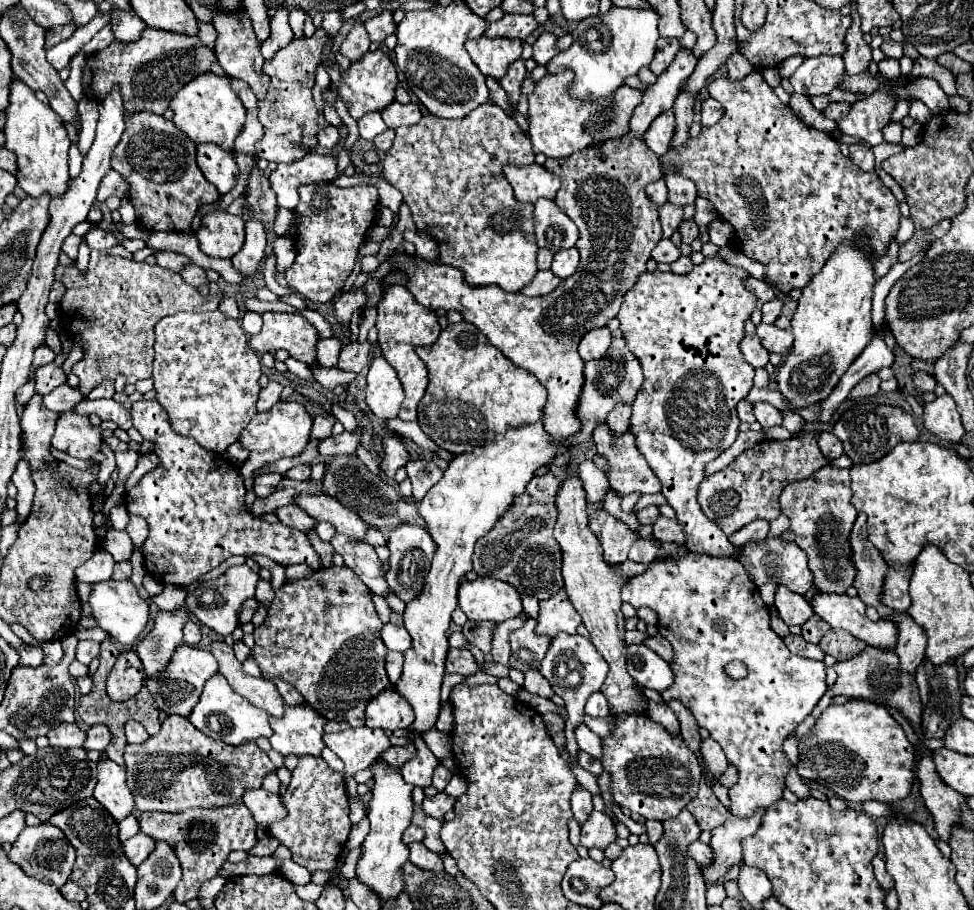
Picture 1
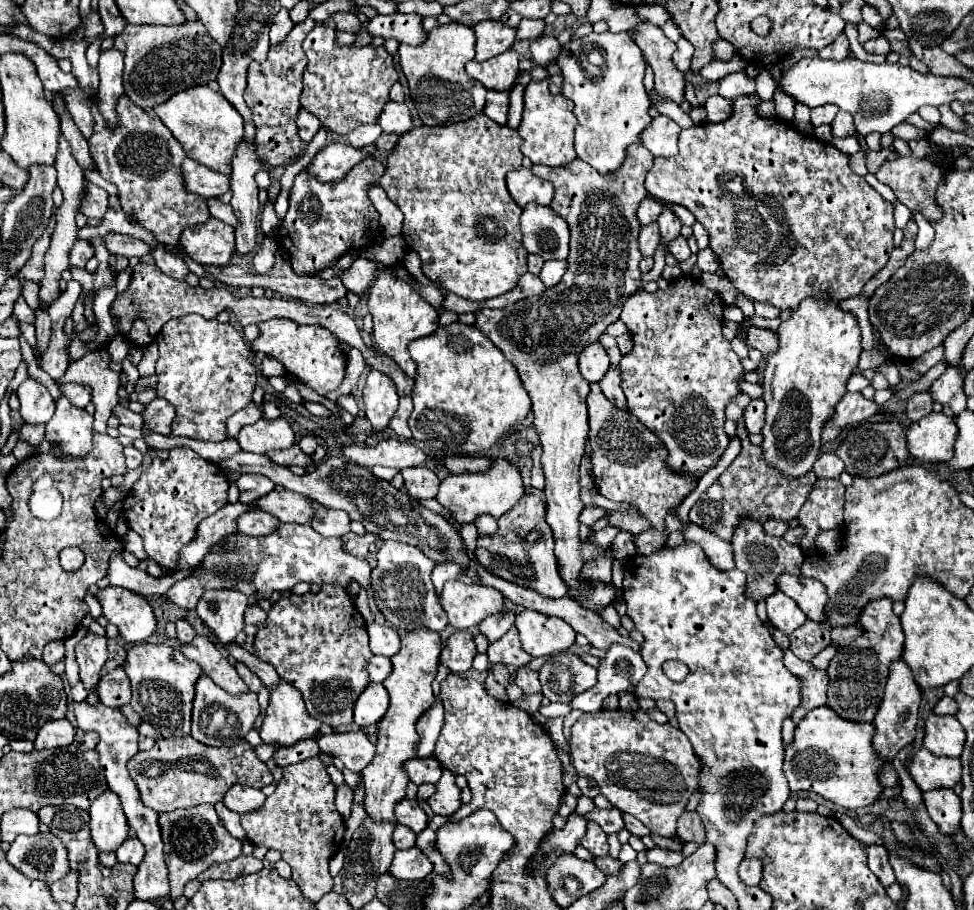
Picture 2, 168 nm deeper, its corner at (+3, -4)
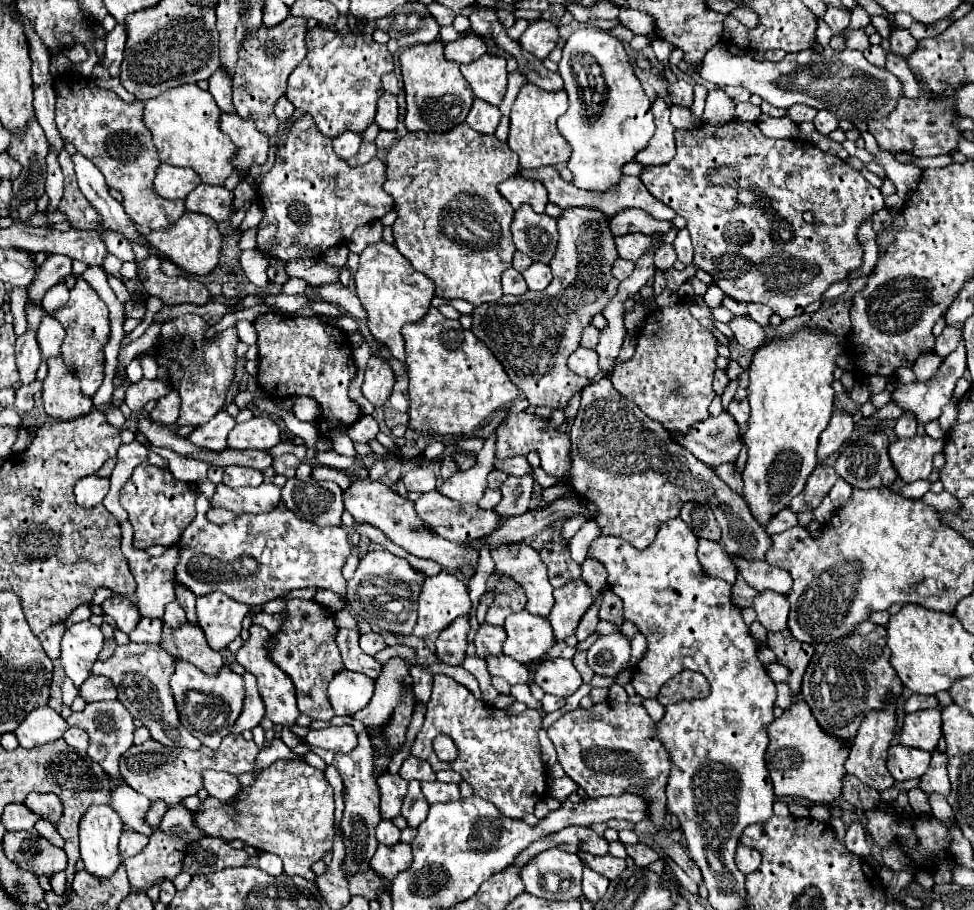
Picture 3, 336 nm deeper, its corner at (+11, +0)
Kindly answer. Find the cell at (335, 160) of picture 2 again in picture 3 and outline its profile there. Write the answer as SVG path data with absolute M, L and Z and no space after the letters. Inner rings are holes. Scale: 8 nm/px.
M362 142L362 146L360 146L360 150L358 150L358 154L354 156L354 158L350 158L348 160L348 164L350 166L362 166L362 164L366 164L366 162L370 162L374 156L376 156L376 144L368 144L368 142Z

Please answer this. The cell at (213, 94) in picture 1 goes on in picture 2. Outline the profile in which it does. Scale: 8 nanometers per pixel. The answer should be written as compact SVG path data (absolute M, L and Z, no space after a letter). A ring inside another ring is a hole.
M194 86L174 94L164 104L154 106L154 112L166 124L166 128L178 138L188 158L194 158L222 174L230 174L234 150L238 148L244 136L244 120L220 92L214 92L210 86Z

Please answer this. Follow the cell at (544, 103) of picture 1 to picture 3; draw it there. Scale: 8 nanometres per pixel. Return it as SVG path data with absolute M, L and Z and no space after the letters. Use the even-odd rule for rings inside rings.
M524 84L516 96L514 108L510 112L510 134L508 146L518 154L520 168L532 170L540 166L556 166L564 164L570 158L570 146L560 136L556 128L556 120L568 108L568 96L564 90L560 92L546 92L538 86Z

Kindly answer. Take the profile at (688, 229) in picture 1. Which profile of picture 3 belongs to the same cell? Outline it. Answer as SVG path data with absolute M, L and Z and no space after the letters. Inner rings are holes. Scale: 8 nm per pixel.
M664 244L656 250L654 254L654 266L658 270L668 270L672 268L672 264L676 262L676 252L674 252L674 246L672 244Z

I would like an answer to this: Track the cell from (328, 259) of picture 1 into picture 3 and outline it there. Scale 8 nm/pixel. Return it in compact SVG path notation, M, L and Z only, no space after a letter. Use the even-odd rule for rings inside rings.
M302 114L300 118L294 120L286 140L278 148L276 164L260 180L260 204L264 208L264 218L258 224L258 234L256 234L258 250L280 260L322 256L328 248L344 244L346 236L352 234L358 226L372 220L380 220L386 212L394 208L394 200L382 188L384 182L386 182L386 166L378 158L358 168L348 166L334 154L332 140L316 130L316 124L308 114Z

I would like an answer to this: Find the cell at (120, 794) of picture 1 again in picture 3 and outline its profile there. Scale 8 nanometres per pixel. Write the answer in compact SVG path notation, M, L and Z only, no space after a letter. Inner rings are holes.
M92 806L80 822L80 852L86 866L96 878L110 878L122 864L118 838L122 820L110 806Z

